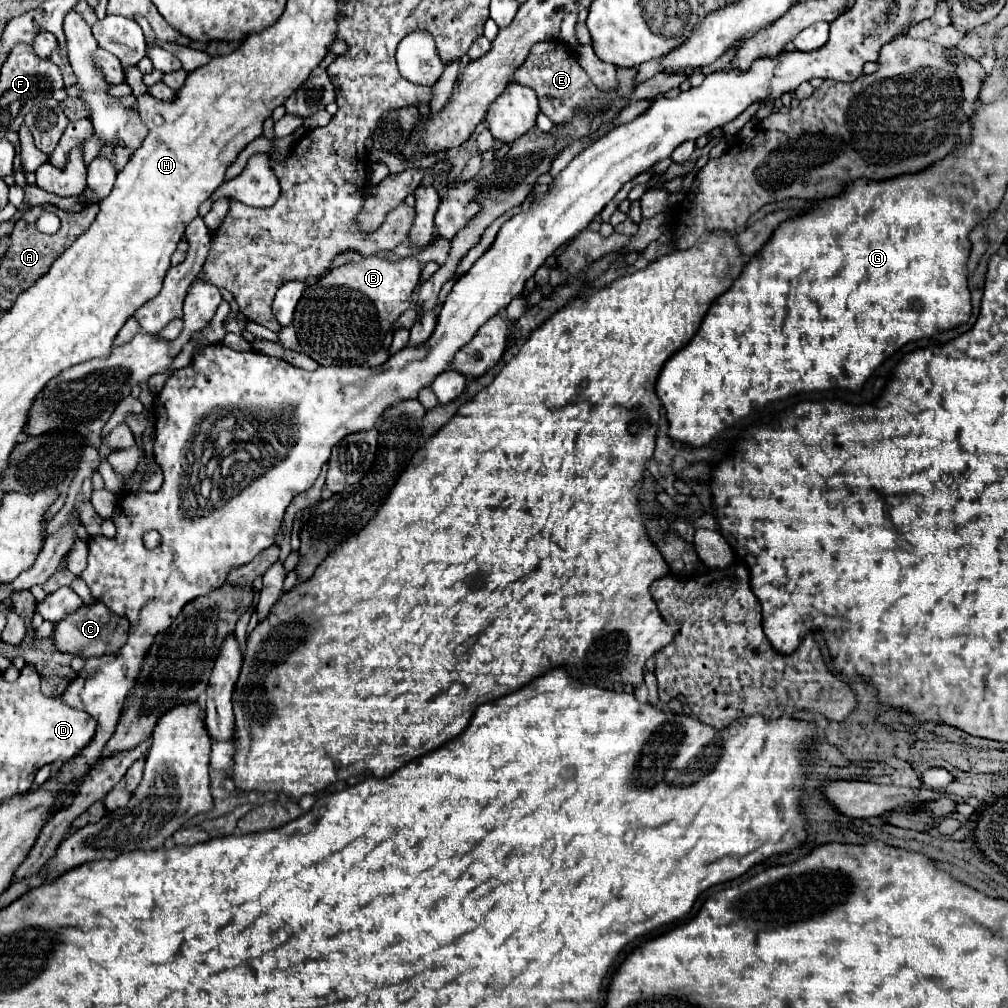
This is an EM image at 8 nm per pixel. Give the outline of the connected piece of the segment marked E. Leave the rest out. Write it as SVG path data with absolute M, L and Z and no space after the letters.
M560 40L538 42L532 46L526 62L516 70L514 80L536 92L540 112L546 114L554 124L566 124L574 118L576 110L598 96L598 88L592 84L588 74L578 64L578 58Z

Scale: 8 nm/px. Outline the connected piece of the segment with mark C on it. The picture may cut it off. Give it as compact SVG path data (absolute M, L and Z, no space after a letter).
M102 602L82 606L78 612L68 614L62 622L56 624L54 640L56 640L58 650L70 652L70 654L80 654L82 658L96 658L96 656L112 654L126 642L126 618L116 616Z

